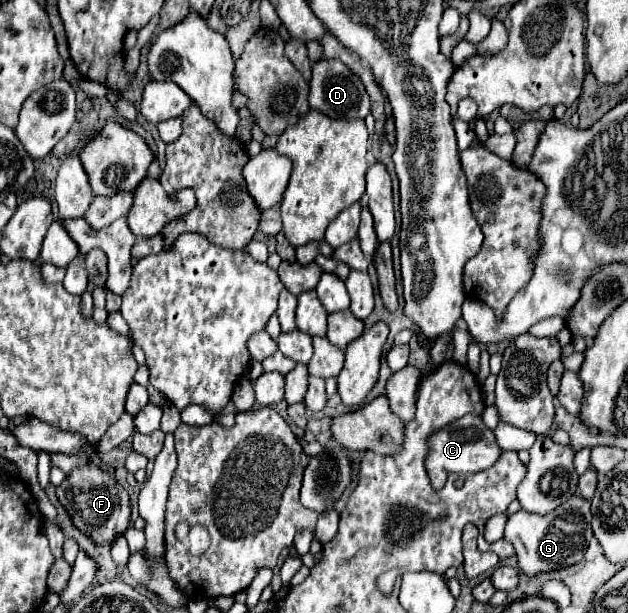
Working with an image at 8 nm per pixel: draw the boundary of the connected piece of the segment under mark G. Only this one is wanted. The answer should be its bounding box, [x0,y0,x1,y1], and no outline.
[505,496,593,576]

